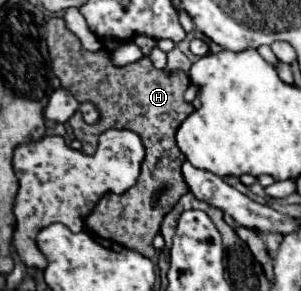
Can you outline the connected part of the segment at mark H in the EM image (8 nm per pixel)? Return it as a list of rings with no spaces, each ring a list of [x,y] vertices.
[[[61,17],[47,21],[47,47],[53,71],[61,79],[61,85],[69,89],[79,103],[91,101],[101,111],[101,121],[97,125],[87,125],[81,111],[75,111],[75,115],[69,119],[75,137],[83,143],[83,153],[93,155],[97,151],[97,137],[107,129],[131,129],[141,137],[141,143],[147,151],[137,183],[121,195],[107,193],[101,197],[97,205],[99,211],[95,207],[87,217],[87,227],[103,239],[125,245],[127,249],[133,249],[145,257],[153,257],[157,253],[153,247],[153,237],[159,233],[163,217],[173,209],[179,197],[189,191],[181,173],[185,155],[175,143],[175,129],[189,113],[193,113],[193,105],[183,99],[191,83],[187,73],[167,73],[163,69],[155,69],[149,57],[117,67],[111,63],[109,51],[83,49],[77,35],[67,29]]]

